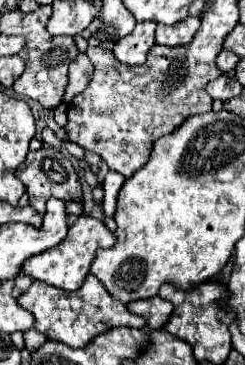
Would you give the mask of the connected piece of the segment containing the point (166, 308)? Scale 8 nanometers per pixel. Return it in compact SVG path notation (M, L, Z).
M158 295L152 299L140 299L140 301L132 301L126 305L130 313L134 315L142 315L148 321L150 329L162 329L162 325L168 321L170 313L172 313L172 303L160 299Z

